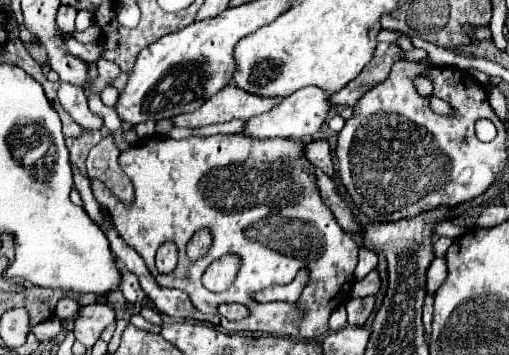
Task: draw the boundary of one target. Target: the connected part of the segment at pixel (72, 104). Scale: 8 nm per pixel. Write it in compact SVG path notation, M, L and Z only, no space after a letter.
M62 82L58 88L58 100L76 124L80 124L88 130L100 130L102 128L102 120L88 110L88 100L84 94L84 88Z

